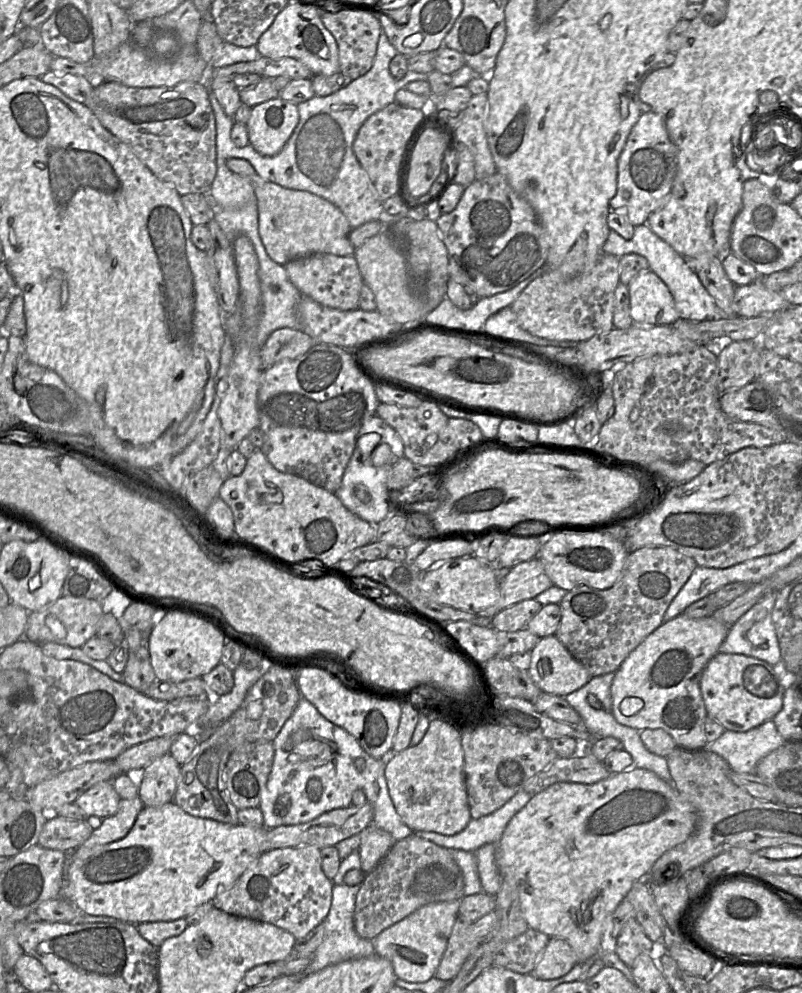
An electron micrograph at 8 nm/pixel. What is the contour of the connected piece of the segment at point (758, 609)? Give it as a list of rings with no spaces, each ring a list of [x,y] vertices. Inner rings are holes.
[[[777,593],[764,596],[729,628],[719,652],[754,657],[771,666],[780,663],[780,644],[772,620]]]

